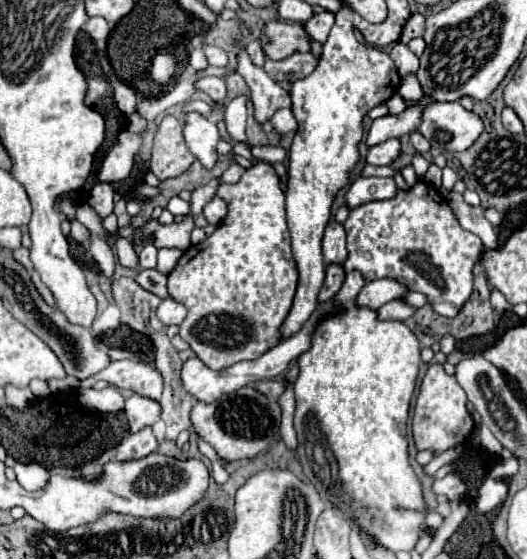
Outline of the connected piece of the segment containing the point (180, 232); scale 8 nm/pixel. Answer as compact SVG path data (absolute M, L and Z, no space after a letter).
M187 214L183 218L183 222L179 224L169 224L169 226L163 226L159 224L157 220L149 220L141 230L139 230L139 236L143 236L145 240L149 236L153 236L155 240L155 246L157 248L181 248L181 250L187 250L189 244L191 244L191 230L195 228L195 222L193 222L193 214Z

